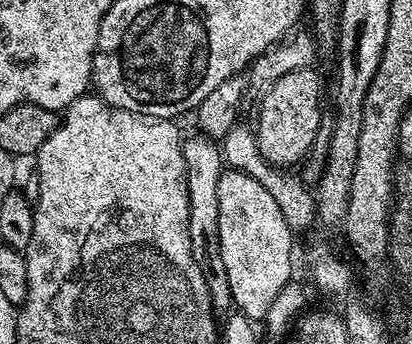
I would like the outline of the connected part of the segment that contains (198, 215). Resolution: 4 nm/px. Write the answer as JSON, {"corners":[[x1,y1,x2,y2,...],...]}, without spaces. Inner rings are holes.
{"corners":[[186,136,181,150,187,171,187,191,189,199,189,219,187,229,191,235,191,253,195,267,207,283,207,291,213,300,214,310,228,310,233,305,231,283,227,283,227,267,223,267,223,251,219,243,219,179,223,172,220,144,212,137]]}

